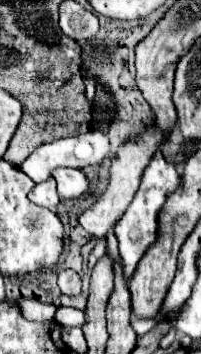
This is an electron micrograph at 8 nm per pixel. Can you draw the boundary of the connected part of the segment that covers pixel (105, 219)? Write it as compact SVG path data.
M152 127L152 129L148 129L148 131L144 131L144 133L140 135L140 141L136 141L136 143L130 141L130 143L126 143L126 145L118 151L118 155L112 159L110 185L108 185L108 189L106 189L104 195L98 199L98 203L94 203L94 205L92 205L88 211L84 211L84 213L80 215L80 219L78 219L80 225L82 225L90 235L102 239L102 237L106 237L106 233L118 223L118 219L124 215L126 207L130 205L134 193L138 191L142 171L146 169L150 157L154 155L154 151L158 149L158 145L160 145L162 141L164 141L164 135L160 133L160 129L158 129L158 127Z

